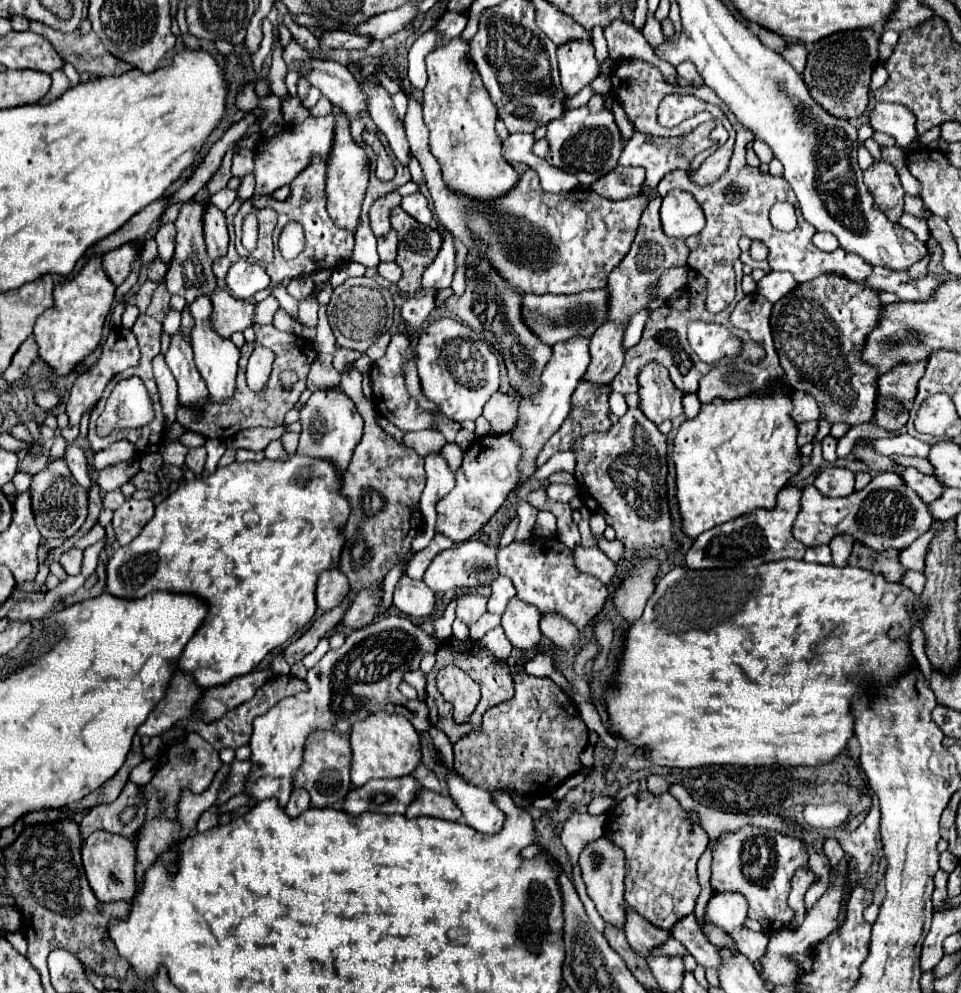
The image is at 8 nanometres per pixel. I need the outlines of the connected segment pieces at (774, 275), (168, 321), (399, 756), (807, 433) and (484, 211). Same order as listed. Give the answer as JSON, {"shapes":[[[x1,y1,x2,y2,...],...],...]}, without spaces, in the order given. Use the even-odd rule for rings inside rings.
{"shapes":[[[770,272,760,282,756,292,762,294,770,302,778,302,782,296,786,296,790,290,794,290,798,282,790,272]],[[168,310,166,318,164,318,164,322,162,322,162,330,164,330,168,336,172,336,174,332,178,332,178,330,180,330,180,312]],[[374,712,368,714,362,722,356,722,350,730,350,748,352,748,352,766,350,778,354,786,366,784,370,778,400,778,412,774,420,764,420,738,414,726,398,714]],[[802,422,802,424,798,424,798,440,796,440,798,448,812,442,816,430,818,430,818,422]],[[406,92,406,96,408,110,404,114,404,128,410,150,424,170,438,222,468,248,468,256,464,260,466,268,486,260,494,266,494,270,498,270,498,274,508,278,510,286,532,294,578,294,608,286,608,274,628,254,636,236,638,220,646,204,658,196,656,190,648,196,638,194,616,202,582,188,550,194,542,190,538,174,528,168,510,194,504,194,498,202,490,202,490,206,474,206,474,202,466,202,466,198,454,194,454,190,446,186,440,164,428,148,428,130,422,120,422,104,416,102,410,92],[474,238,486,244,484,252,476,248]]]}

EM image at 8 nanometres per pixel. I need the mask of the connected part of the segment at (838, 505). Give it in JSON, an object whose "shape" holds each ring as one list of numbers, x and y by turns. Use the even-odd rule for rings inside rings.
{"shape":[[882,472,876,474,862,492,852,492,844,498,824,498,816,486,804,486,800,512,792,526,792,532,794,538,806,548,828,544,838,534,850,534,854,536,854,540,860,540,872,550,882,552,888,548,904,550,924,532,928,532,930,524,932,516,918,494,914,494,914,490,910,490,896,472]]}

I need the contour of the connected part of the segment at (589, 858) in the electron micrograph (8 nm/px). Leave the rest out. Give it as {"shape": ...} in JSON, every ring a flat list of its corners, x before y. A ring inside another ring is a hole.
{"shape":[[602,836,584,848,584,852,580,854,580,868,582,868,582,878,586,884,588,896,592,898,598,914,604,918,606,924,610,924,614,928,622,928,624,920,626,920,624,854,622,854,622,850]]}

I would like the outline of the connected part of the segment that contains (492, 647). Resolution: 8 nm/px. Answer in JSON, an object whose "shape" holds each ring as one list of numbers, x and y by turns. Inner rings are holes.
{"shape":[[500,626,492,628,482,640,480,640,482,648,490,650,498,660,508,660,508,656,512,654,512,646,508,642,508,638,504,636,504,630]]}

